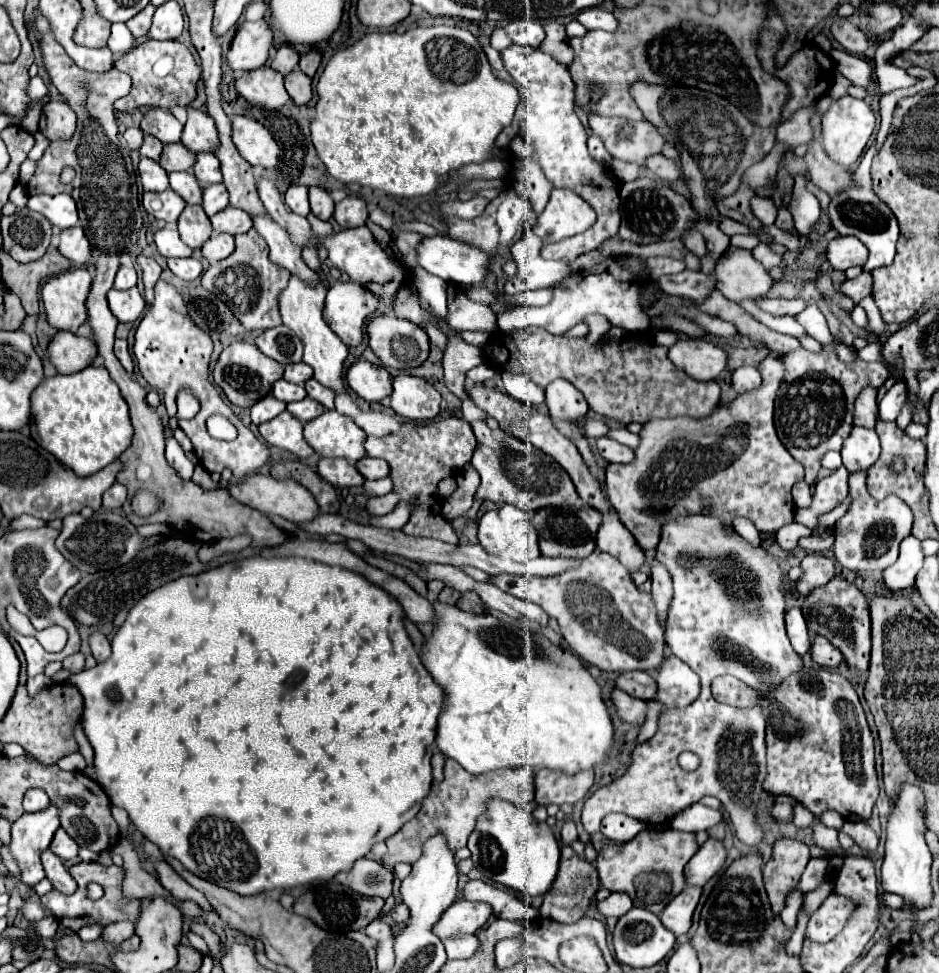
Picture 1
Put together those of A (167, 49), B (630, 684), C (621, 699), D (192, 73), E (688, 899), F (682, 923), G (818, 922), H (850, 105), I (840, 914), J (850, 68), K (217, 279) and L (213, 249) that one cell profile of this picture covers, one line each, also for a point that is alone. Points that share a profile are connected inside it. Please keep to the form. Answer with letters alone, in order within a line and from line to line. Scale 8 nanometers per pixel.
A D
B
C
E F
G I
H
J
K
L

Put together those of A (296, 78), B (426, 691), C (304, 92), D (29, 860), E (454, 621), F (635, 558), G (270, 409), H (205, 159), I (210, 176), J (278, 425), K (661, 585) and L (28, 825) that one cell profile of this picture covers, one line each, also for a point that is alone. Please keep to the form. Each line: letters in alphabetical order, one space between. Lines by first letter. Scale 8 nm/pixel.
A C
B
D L
E
F
G
H I
J
K

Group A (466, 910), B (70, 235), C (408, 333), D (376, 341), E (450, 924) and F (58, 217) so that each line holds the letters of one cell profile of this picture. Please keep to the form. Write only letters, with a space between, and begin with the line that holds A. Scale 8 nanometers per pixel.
A E
B
C D
F

